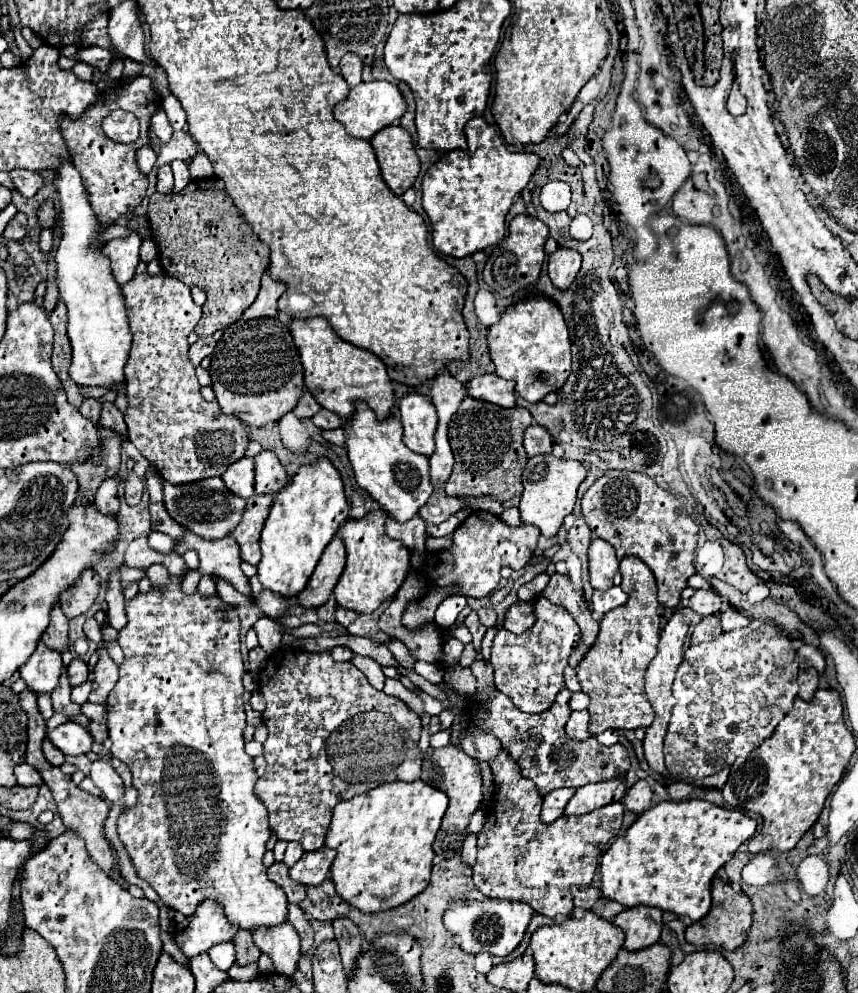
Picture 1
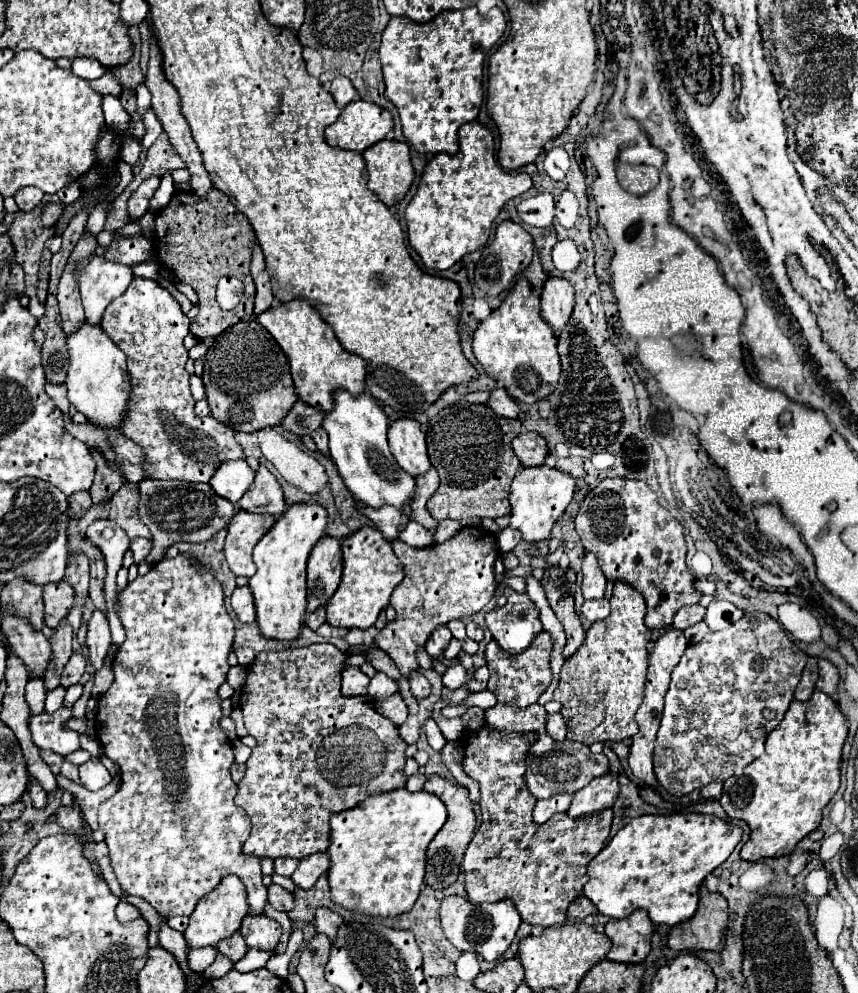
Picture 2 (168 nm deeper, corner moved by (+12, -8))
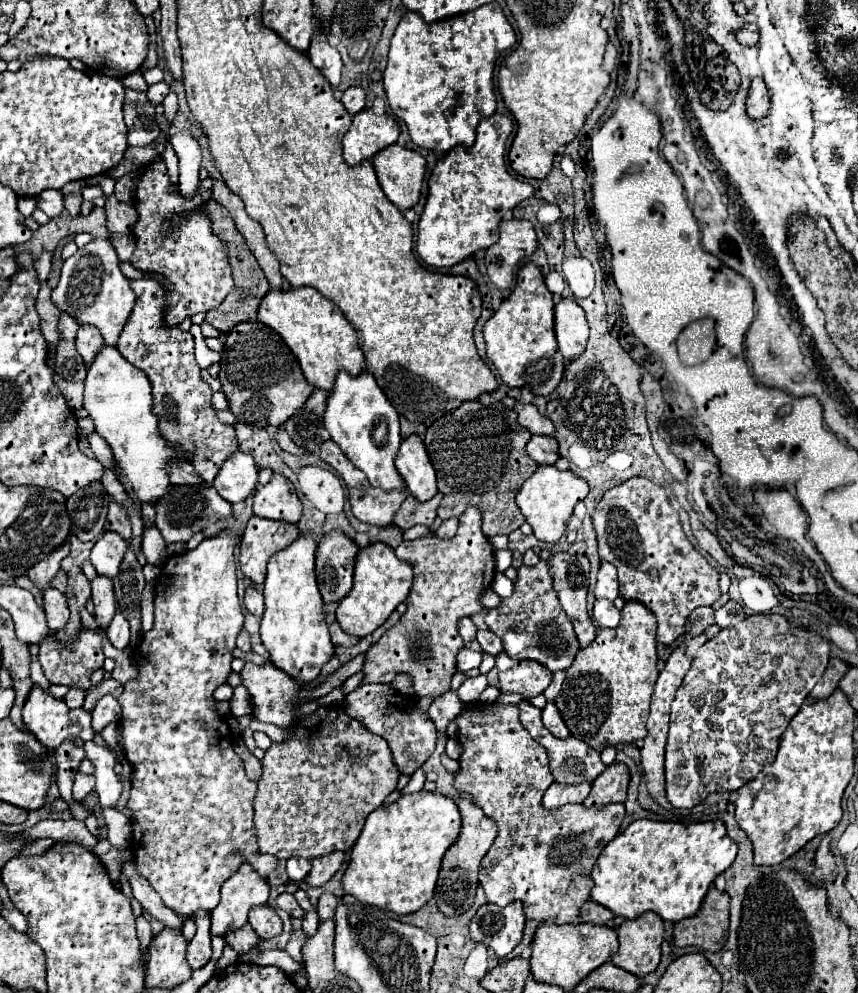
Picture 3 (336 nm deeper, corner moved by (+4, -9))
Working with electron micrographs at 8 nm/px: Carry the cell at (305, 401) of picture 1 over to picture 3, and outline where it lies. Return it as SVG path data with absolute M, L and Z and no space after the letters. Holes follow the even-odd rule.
M314 389L302 409L298 409L286 423L284 429L292 437L296 445L306 447L310 453L318 451L318 445L326 441L330 435L322 423L322 415L326 409L328 393Z

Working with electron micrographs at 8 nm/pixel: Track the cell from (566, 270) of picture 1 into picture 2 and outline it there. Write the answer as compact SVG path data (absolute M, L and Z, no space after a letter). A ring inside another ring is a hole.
M548 278L542 290L542 318L550 324L556 336L566 328L574 308L574 288L564 278Z

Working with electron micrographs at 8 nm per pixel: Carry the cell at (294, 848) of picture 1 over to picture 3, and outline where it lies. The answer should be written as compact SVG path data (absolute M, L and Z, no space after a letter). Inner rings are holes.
M288 859L286 863L286 871L288 871L288 877L290 881L302 881L308 871L310 871L310 861L308 859Z

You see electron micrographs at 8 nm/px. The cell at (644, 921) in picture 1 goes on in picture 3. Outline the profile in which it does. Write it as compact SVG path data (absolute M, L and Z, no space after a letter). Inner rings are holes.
M642 913L636 919L624 921L618 927L620 949L610 957L616 967L622 967L636 977L646 977L660 963L660 945L664 939L664 923L656 913Z

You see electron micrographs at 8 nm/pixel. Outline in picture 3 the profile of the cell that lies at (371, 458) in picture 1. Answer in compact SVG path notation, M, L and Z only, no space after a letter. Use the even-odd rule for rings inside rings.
M346 371L338 373L336 385L326 403L324 427L328 429L330 439L338 443L344 455L352 461L352 465L364 471L372 487L380 487L384 491L406 489L404 479L400 477L394 465L394 457L402 441L398 411L392 407L382 389L376 385L372 373L364 371L358 377L352 377Z

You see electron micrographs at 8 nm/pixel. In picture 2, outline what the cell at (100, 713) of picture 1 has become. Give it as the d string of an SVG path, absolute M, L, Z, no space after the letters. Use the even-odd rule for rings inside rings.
M60 708L52 714L32 714L30 732L32 740L42 750L54 750L60 756L66 756L80 748L80 734L70 730L66 722L72 718L72 708Z

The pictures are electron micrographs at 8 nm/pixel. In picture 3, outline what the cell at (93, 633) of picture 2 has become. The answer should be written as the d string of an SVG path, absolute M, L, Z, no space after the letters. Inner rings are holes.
M98 575L92 581L92 601L94 601L94 617L100 625L100 629L108 629L112 617L114 617L114 609L116 609L116 599L114 599L114 589L112 589L112 579Z

